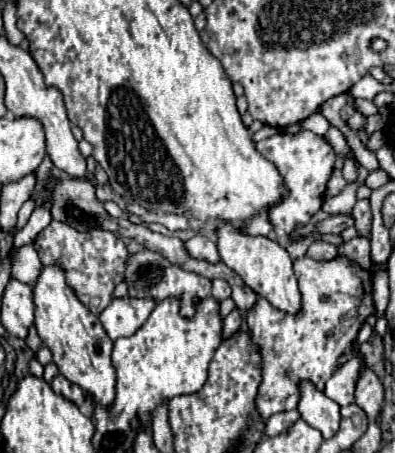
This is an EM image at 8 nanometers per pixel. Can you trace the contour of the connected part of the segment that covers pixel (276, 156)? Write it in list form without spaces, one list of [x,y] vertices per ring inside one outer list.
[[[302,131],[298,135],[280,133],[274,137],[268,137],[260,143],[256,143],[256,149],[278,167],[280,175],[284,177],[284,181],[290,189],[290,197],[282,199],[276,207],[272,207],[268,211],[268,217],[274,225],[274,233],[278,235],[278,239],[284,239],[296,227],[306,225],[310,221],[310,217],[322,207],[324,189],[326,189],[326,183],[328,183],[332,167],[334,167],[336,151],[332,149],[332,145],[324,137],[314,135],[310,131]]]

